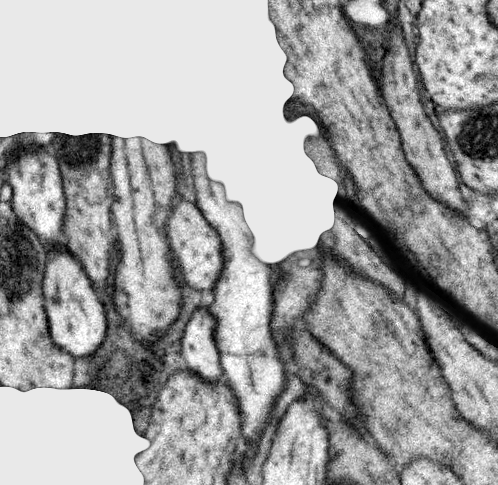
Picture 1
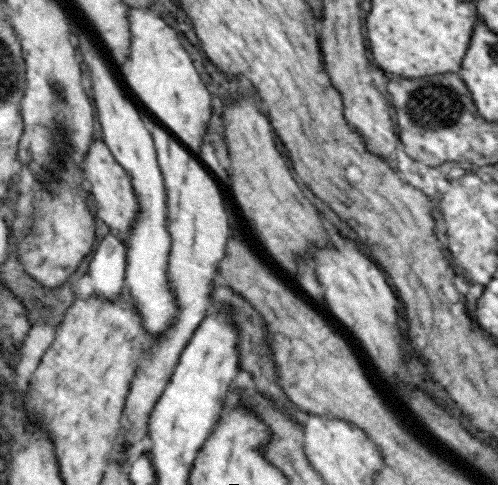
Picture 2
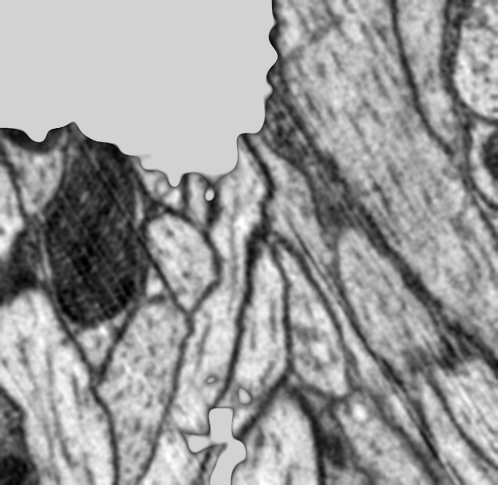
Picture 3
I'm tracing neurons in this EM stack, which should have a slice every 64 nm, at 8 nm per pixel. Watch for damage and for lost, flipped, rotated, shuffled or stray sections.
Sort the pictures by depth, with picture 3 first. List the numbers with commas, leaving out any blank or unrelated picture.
3, 2, 1

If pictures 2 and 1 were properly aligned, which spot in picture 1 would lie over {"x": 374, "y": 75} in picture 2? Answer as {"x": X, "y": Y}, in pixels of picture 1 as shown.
{"x": 429, "y": 109}

